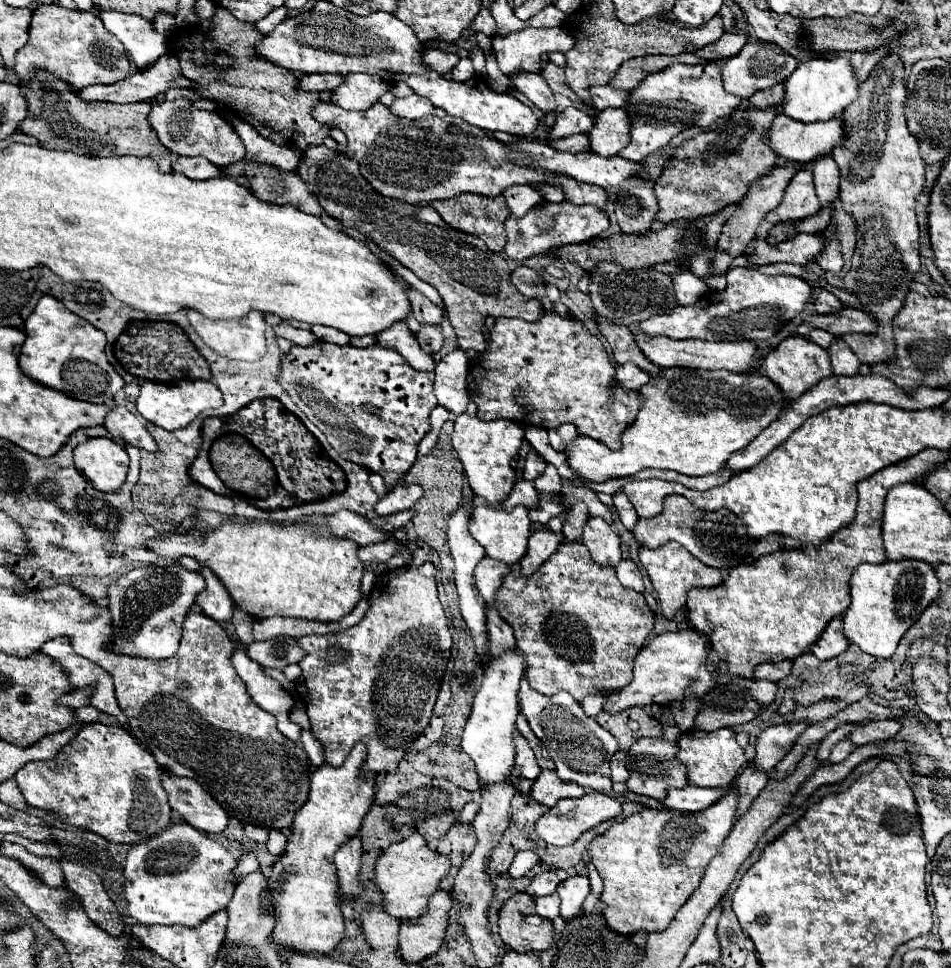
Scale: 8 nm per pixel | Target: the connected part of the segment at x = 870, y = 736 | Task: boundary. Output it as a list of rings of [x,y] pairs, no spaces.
[[[885,719],[879,723],[863,723],[849,733],[849,741],[855,747],[867,745],[873,741],[887,741],[887,739],[893,739],[899,729],[901,729],[901,723],[895,719]]]

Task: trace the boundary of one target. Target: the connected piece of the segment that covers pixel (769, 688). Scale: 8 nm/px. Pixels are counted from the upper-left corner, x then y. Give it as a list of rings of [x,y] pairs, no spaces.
[[[759,679],[751,683],[751,695],[755,695],[755,699],[759,699],[759,703],[769,705],[773,703],[775,695],[777,695],[777,683],[775,681],[767,681],[767,679]]]

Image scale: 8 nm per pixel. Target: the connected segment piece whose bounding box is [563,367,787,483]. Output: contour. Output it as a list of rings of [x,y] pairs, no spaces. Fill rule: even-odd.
[[[671,367],[663,369],[659,375],[651,377],[647,385],[639,389],[643,397],[643,405],[637,413],[637,419],[623,431],[621,447],[611,451],[605,443],[599,443],[591,437],[577,437],[575,441],[567,443],[565,455],[567,465],[585,481],[603,483],[607,479],[631,477],[641,469],[671,469],[689,477],[701,477],[715,473],[725,467],[731,453],[741,451],[747,443],[751,443],[767,425],[771,425],[783,405],[783,393],[761,373],[731,373],[731,371],[707,371],[707,369],[683,369]]]

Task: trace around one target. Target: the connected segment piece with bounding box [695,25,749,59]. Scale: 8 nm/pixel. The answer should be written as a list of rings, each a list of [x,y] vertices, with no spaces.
[[[733,25],[729,31],[723,33],[723,37],[719,41],[715,41],[695,53],[701,55],[703,59],[727,59],[727,57],[737,55],[747,41],[749,41],[749,33]]]

